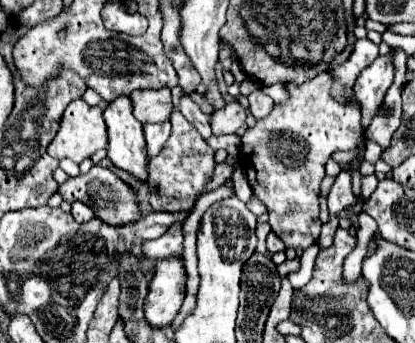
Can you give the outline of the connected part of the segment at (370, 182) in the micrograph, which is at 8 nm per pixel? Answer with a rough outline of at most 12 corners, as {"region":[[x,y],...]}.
{"region":[[362,176],[360,198],[366,200],[378,186],[376,176]]}

